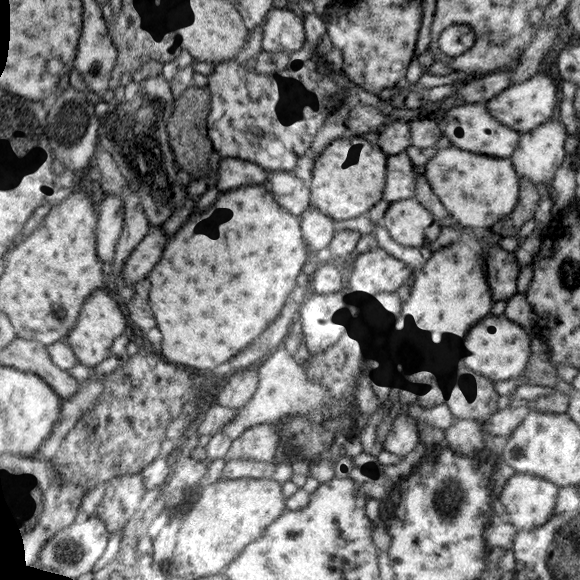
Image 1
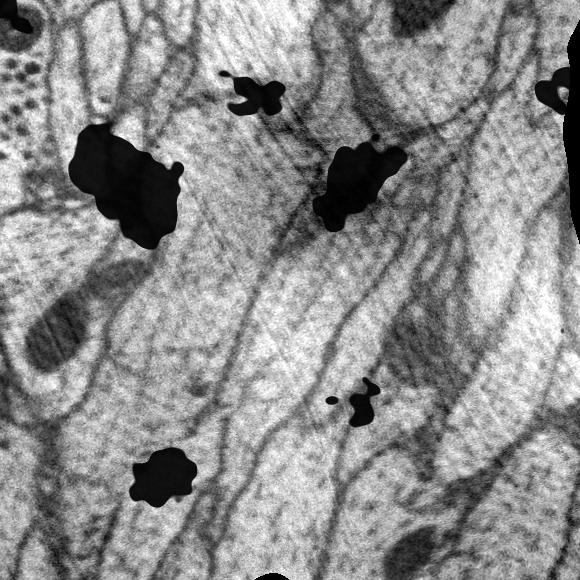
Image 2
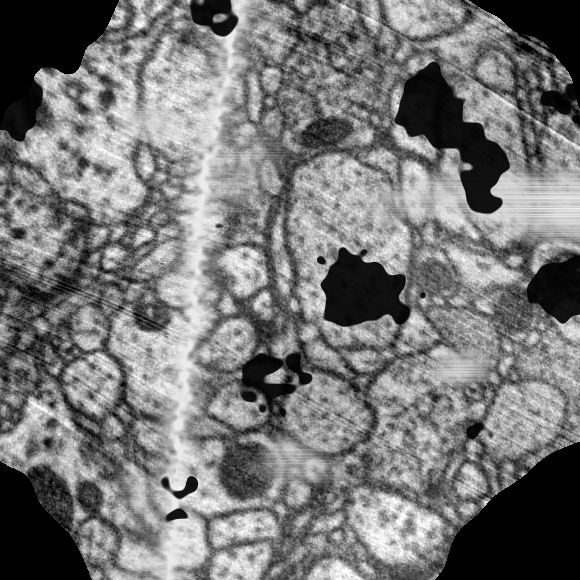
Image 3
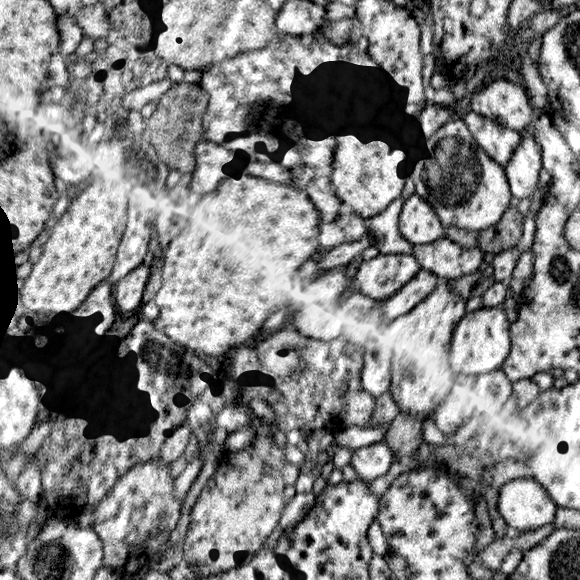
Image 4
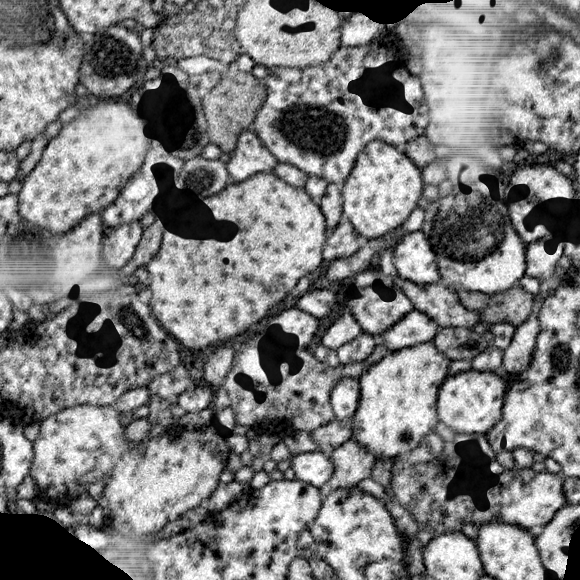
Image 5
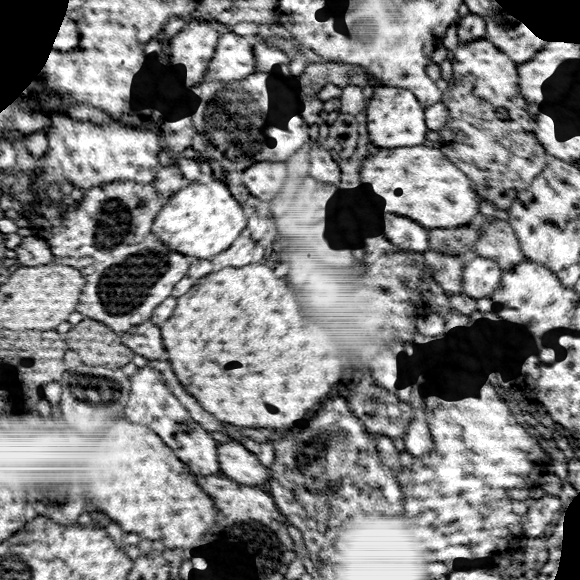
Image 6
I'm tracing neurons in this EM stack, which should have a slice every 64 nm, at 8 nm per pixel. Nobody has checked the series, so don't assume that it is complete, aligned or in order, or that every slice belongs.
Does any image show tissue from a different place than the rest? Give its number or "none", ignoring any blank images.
2

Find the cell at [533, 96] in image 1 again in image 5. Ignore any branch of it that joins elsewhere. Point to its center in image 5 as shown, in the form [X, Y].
[546, 187]

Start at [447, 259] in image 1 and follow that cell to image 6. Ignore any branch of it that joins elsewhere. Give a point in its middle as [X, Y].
[417, 182]

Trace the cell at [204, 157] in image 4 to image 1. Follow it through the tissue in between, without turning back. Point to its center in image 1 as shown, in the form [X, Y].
[232, 174]

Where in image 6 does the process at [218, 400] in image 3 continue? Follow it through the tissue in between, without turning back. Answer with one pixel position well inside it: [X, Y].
[266, 179]

